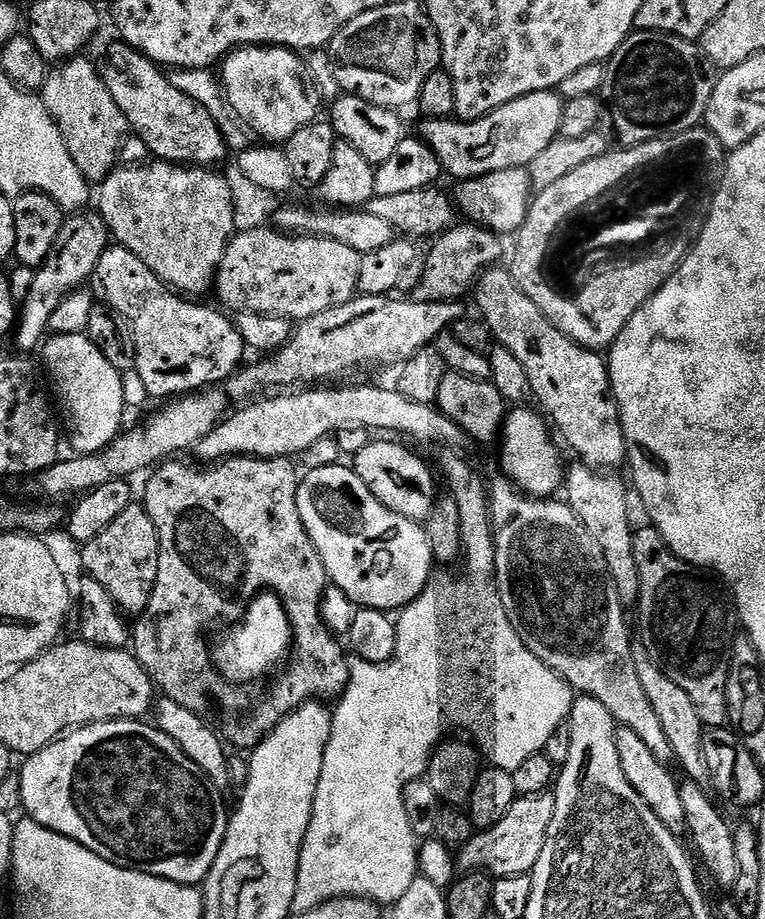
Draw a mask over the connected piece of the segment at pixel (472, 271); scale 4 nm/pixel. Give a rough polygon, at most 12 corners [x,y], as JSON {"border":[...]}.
{"border":[[460,222],[431,241],[415,299],[469,295],[499,261],[497,233]]}

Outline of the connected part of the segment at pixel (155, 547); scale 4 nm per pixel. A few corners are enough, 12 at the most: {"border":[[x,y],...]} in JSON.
{"border":[[143,503],[83,545],[85,573],[143,616],[160,535]]}

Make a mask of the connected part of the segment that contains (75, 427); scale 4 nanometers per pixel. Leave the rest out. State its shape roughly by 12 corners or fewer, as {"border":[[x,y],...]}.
{"border":[[84,332],[49,335],[47,379],[71,451],[122,432],[124,376]]}

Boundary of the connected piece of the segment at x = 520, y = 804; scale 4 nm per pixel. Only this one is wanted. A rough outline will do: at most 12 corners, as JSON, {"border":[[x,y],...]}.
{"border":[[551,791],[520,796],[458,852],[465,873],[526,876],[554,818]]}

